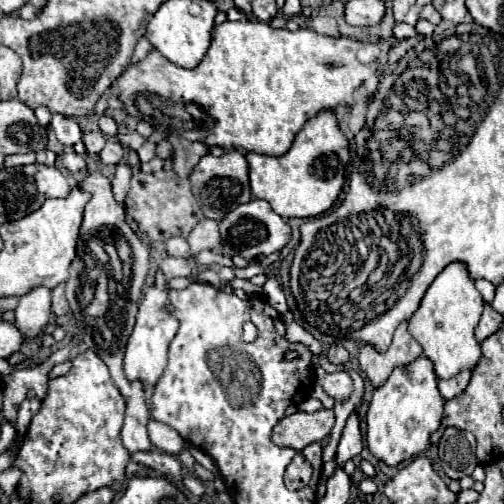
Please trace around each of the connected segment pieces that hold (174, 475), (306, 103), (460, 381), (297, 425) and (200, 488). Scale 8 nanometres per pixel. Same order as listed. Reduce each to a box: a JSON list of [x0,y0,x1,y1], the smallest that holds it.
[[131,450,183,482],[115,20,385,156],[437,370,471,400],[271,410,335,450],[183,476,205,496]]

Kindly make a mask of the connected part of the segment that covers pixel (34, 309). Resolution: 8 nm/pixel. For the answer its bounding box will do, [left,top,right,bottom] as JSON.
[15,288,51,340]

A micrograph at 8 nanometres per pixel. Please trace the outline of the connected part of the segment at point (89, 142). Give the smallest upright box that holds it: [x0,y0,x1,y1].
[83,130,107,156]

